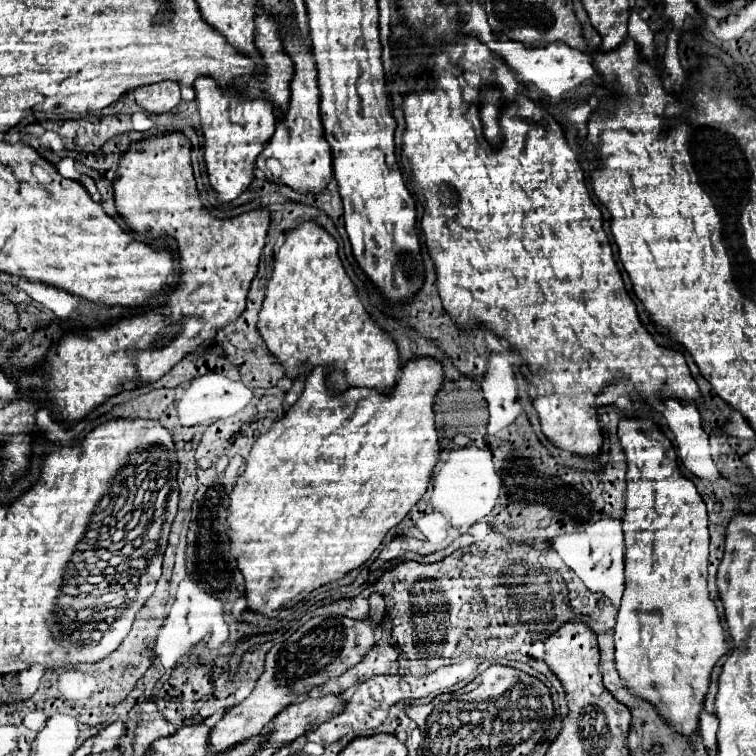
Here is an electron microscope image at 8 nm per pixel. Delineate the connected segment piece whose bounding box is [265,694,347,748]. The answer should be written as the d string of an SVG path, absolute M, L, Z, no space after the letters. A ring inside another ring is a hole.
M329 694L321 698L307 696L303 702L287 706L279 716L275 716L273 728L269 732L269 742L265 746L279 748L293 742L305 732L311 732L319 724L337 716L345 704L347 702L341 698L341 694Z

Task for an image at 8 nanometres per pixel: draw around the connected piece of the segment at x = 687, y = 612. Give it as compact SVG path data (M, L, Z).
M621 418L619 430L617 430L619 442L623 446L625 458L627 458L627 490L625 490L625 514L623 514L623 532L625 532L625 594L621 600L621 608L617 614L617 626L615 626L615 662L617 662L617 672L623 678L625 688L629 688L635 696L649 700L657 712L669 722L675 724L675 730L689 736L695 732L699 724L699 712L703 706L703 698L709 688L709 676L711 668L719 660L719 656L727 654L731 646L727 644L727 636L723 632L723 626L719 622L719 614L715 604L709 600L707 592L707 558L709 558L709 528L707 528L707 508L703 498L699 496L695 484L681 474L679 464L677 464L677 452L673 444L667 440L667 436L659 430L655 422L643 422L641 418Z

